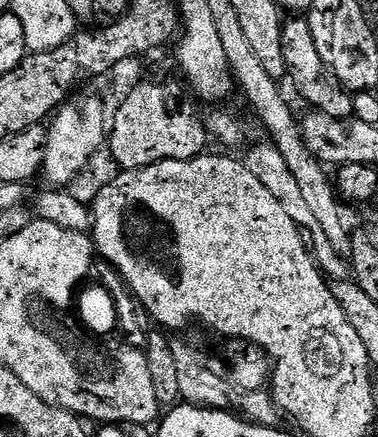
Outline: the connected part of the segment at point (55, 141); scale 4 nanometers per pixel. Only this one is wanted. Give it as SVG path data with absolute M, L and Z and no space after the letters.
M96 94L75 97L71 102L66 102L57 109L51 119L46 132L44 147L44 160L41 168L41 177L49 183L49 187L60 190L68 185L74 177L87 169L95 152L103 149L108 137L108 128L104 124L104 106Z

